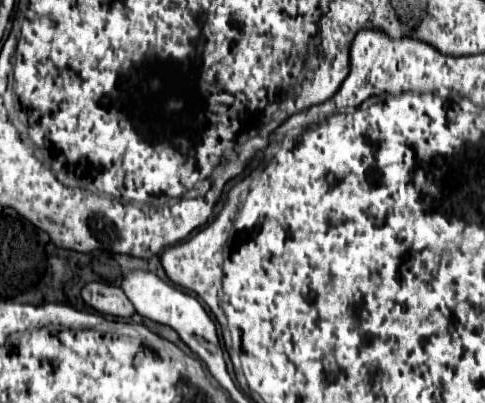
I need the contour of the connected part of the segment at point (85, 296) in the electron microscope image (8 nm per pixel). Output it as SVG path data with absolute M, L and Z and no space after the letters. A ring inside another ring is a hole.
M90 282L82 288L82 300L92 306L96 312L106 316L126 318L134 314L134 306L122 292L122 288L102 282Z

